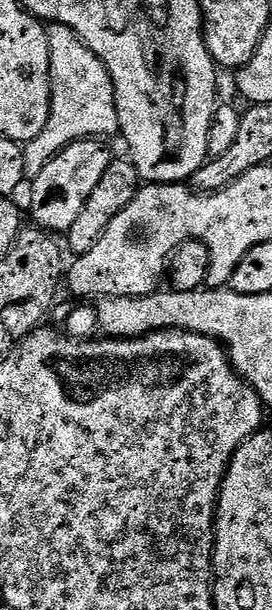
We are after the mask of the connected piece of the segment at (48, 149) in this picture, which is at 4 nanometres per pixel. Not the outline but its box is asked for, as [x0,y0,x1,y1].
[24,24,119,176]

